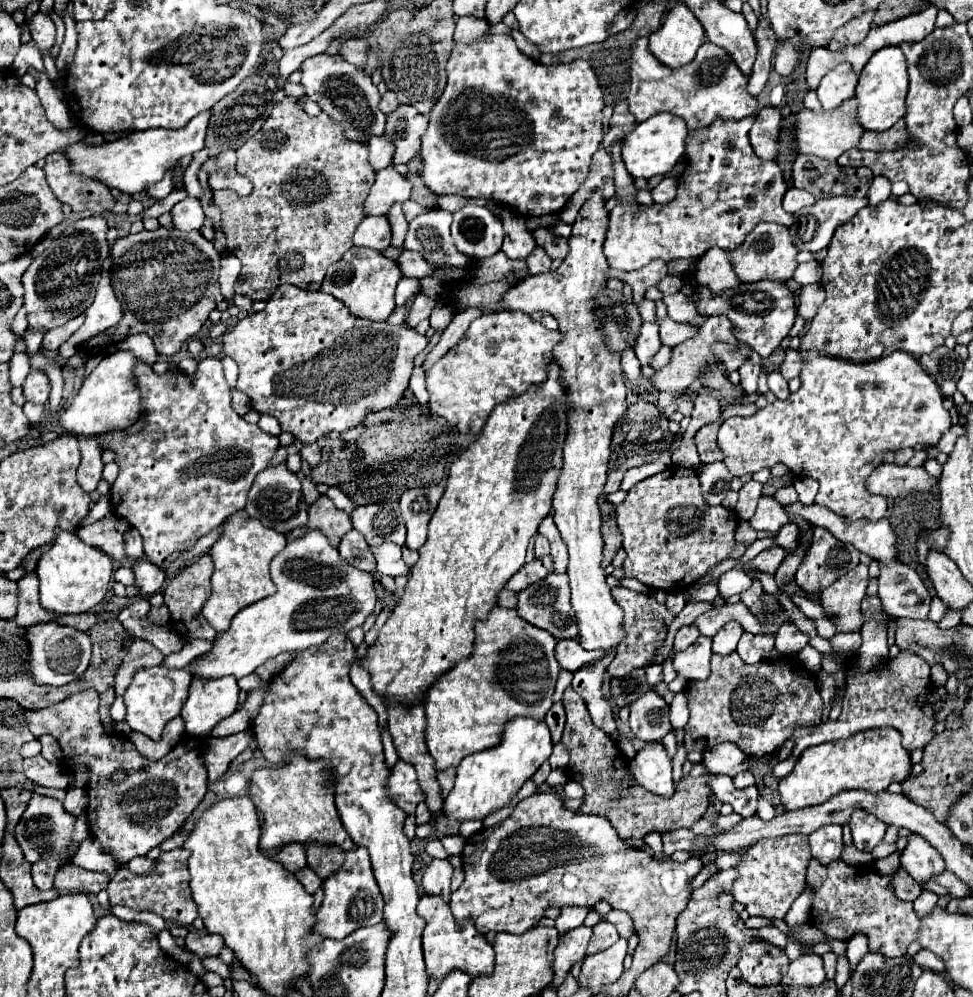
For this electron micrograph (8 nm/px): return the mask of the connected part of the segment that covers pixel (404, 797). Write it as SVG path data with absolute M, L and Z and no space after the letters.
M401 760L391 768L391 774L387 778L387 794L407 814L413 814L415 806L425 800L425 794L417 784L415 768Z

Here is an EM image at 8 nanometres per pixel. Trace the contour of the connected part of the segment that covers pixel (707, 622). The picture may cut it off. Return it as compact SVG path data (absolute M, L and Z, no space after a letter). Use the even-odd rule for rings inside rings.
M743 602L739 604L723 604L723 606L713 606L711 610L707 610L705 614L697 616L695 618L695 626L697 630L703 634L703 636L713 636L725 622L729 620L735 620L743 626L745 632L751 632L751 634L771 634L775 632L783 622L789 620L789 616L785 614L783 618L775 618L773 622L769 622L767 626L763 626L749 610Z

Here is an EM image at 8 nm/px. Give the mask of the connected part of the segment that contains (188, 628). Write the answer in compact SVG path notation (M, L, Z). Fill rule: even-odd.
M201 556L197 562L193 562L191 566L185 566L175 578L171 578L171 582L165 588L165 604L169 606L171 612L171 626L175 628L175 632L179 632L185 640L195 640L195 638L203 638L203 640L213 640L215 638L215 630L213 626L201 616L201 608L209 596L209 586L211 586L211 574L213 574L213 562L209 556Z

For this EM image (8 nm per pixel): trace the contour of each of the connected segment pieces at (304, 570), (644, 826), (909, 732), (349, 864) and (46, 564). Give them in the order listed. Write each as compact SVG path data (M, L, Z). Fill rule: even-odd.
M317 530L287 540L285 548L271 560L271 580L277 592L237 612L229 630L217 634L213 648L189 664L193 676L201 680L227 674L243 678L281 652L301 652L309 646L323 644L335 632L349 632L361 626L375 610L375 578L343 562L325 534Z
M569 686L563 696L563 706L567 714L565 730L563 730L563 746L569 752L569 778L583 786L585 796L579 812L597 814L611 822L621 840L637 840L649 832L667 832L675 828L689 828L695 820L699 820L709 804L709 786L707 786L707 768L701 764L693 764L691 772L685 774L677 784L671 798L661 798L659 794L651 794L633 778L629 764L615 744L615 740L593 724L585 700Z
M901 650L895 658L889 658L887 670L867 670L867 672L849 670L847 682L845 682L841 716L837 720L827 720L817 726L799 726L797 730L793 730L791 738L795 742L795 748L791 756L799 758L799 754L807 746L833 742L839 738L847 738L855 732L881 728L881 726L891 726L899 730L903 736L905 750L909 752L917 748L921 750L933 738L935 716L939 712L939 708L935 708L929 702L929 694L933 694L933 684L929 678L929 664L909 650Z
M357 846L357 848L345 852L345 862L343 862L341 870L331 874L323 882L323 890L325 890L325 898L323 898L321 908L315 914L317 916L317 924L313 928L315 934L321 934L323 938L341 940L361 926L373 926L383 920L381 918L383 898L381 898L379 886L373 878L369 854L363 846Z
M61 530L49 552L37 562L39 602L55 614L83 614L103 600L113 574L111 558L99 548L87 546L75 532Z

